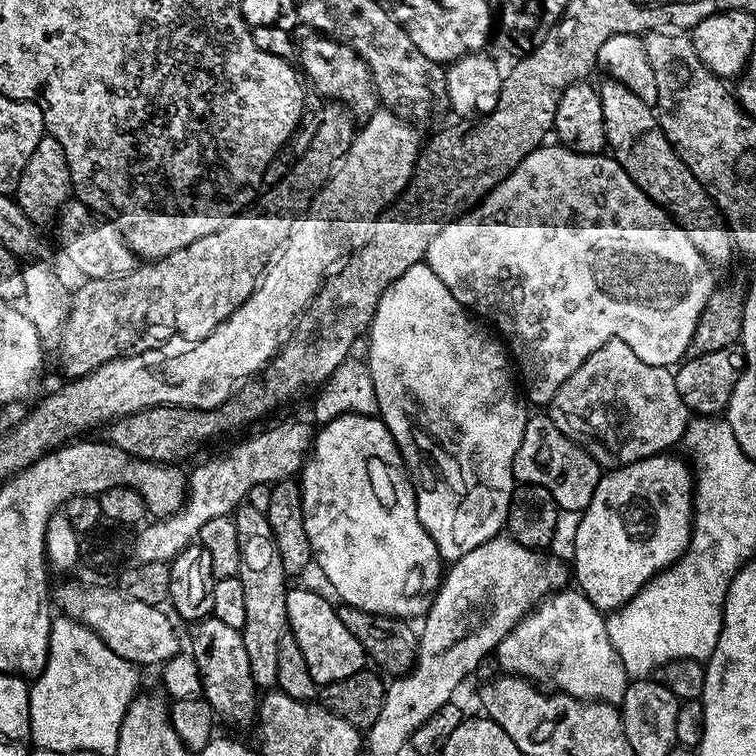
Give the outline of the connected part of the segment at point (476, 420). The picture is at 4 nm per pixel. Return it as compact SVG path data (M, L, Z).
M427 262L410 266L402 278L384 291L368 327L367 340L366 363L377 394L378 416L390 430L408 475L416 485L418 518L434 538L441 561L461 560L470 550L501 535L508 518L514 487L512 463L518 446L522 446L522 434L530 415L529 409L524 409L510 353L446 290L446 282L430 270Z

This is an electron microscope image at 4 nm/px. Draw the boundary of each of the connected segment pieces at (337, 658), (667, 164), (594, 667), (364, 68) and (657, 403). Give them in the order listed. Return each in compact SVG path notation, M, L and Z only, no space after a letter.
M289 587L286 594L286 614L288 615L290 635L302 649L302 655L306 657L306 667L310 669L310 678L314 678L314 682L318 686L333 684L342 678L350 678L365 667L364 647L358 642L358 638L354 638L354 634L350 634L350 630L346 630L346 626L342 626L342 618L337 605L332 605L322 593L315 592L312 588Z
M611 78L599 83L597 92L605 118L606 148L613 160L630 174L630 178L657 206L663 208L680 227L685 228L698 250L713 269L728 264L734 255L732 233L723 223L696 224L696 220L717 218L718 209L707 189L687 168L667 141L653 105L634 94L629 87Z
M561 590L544 597L531 614L519 620L514 630L500 640L494 649L494 660L495 656L507 675L523 676L540 686L551 685L555 691L576 700L599 700L602 704L619 705L630 683L628 671L622 666L620 655L608 637L605 613L595 608L579 590Z
M307 26L297 27L294 36L296 42L296 56L298 57L298 61L300 60L298 68L306 77L306 80L306 75L308 75L309 81L307 80L307 83L310 85L310 88L310 83L312 83L313 90L316 91L318 95L325 96L323 98L325 101L342 104L352 113L357 121L367 122L378 110L378 104L376 104L376 100L378 101L376 79L373 78L368 63L350 46L346 46L340 40L335 40L332 36L325 36L324 33L317 32L314 28L309 28Z
M621 340L606 342L554 394L550 405L554 426L588 449L601 469L619 468L647 456L667 453L681 443L690 413L678 394L671 367L642 362Z

